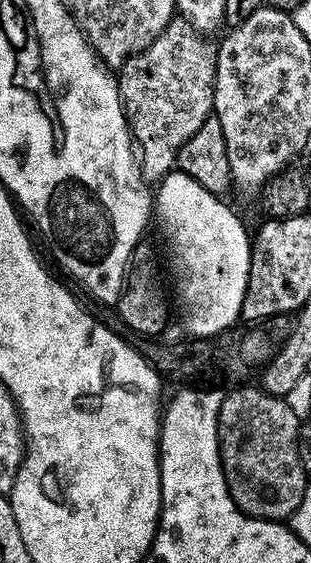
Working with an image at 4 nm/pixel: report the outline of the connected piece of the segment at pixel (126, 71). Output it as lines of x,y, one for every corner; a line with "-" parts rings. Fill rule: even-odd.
173,19
154,39
148,49
136,53
118,70
120,100
124,103
124,114
128,117
128,127
138,150
140,174
149,183
158,183
176,169
176,156
182,146
189,144
199,134
202,123
213,116
212,96
215,91
216,49
208,46
203,36
197,33
190,22

